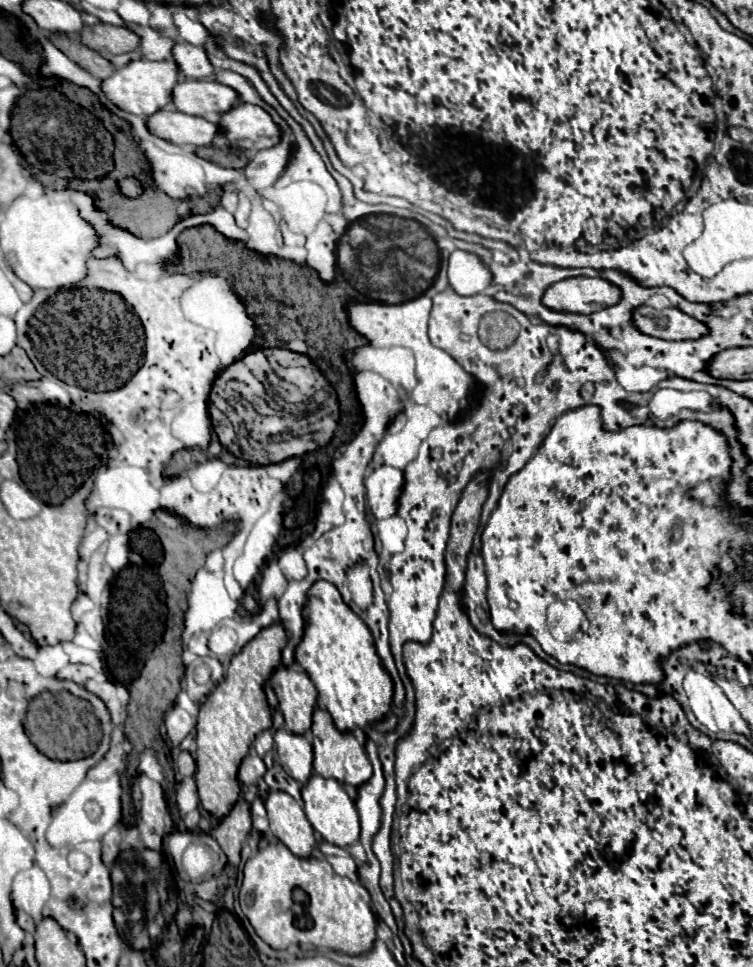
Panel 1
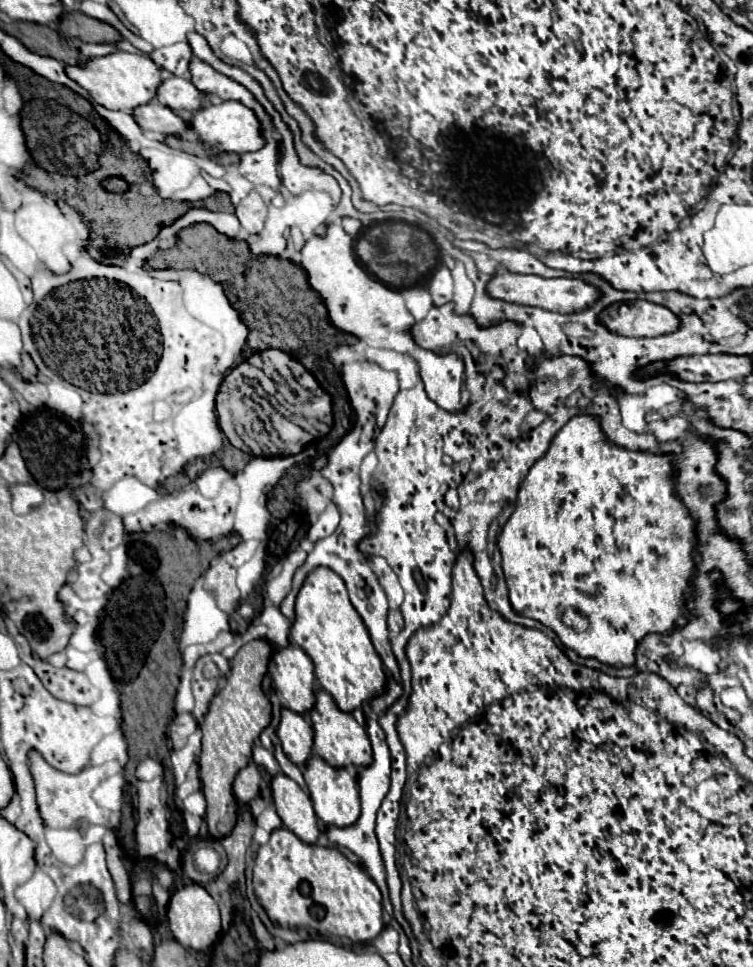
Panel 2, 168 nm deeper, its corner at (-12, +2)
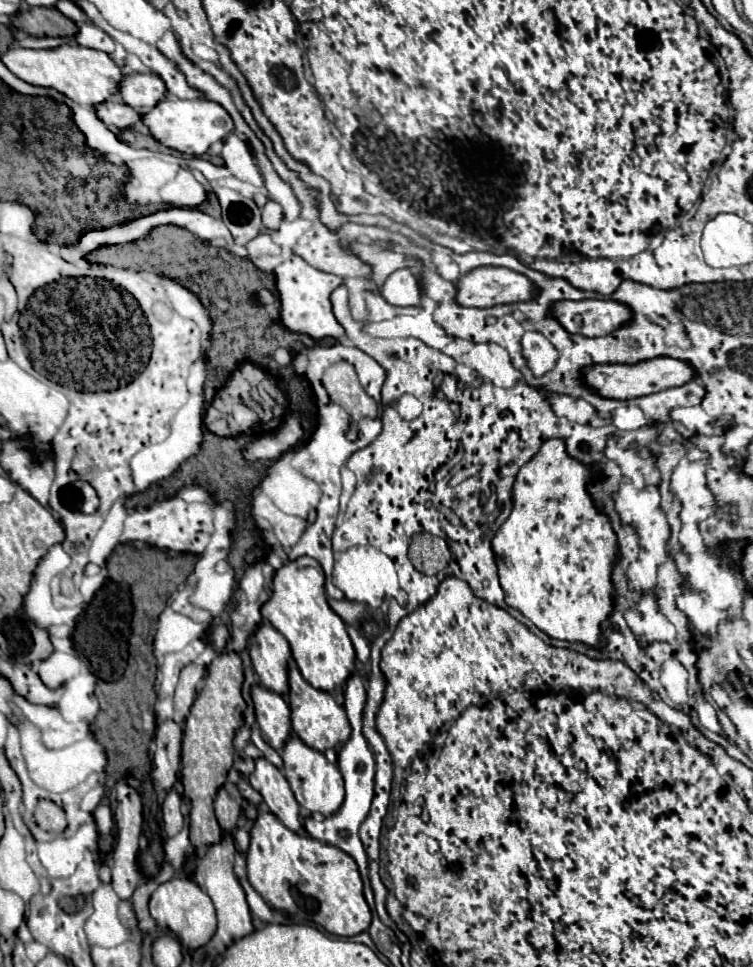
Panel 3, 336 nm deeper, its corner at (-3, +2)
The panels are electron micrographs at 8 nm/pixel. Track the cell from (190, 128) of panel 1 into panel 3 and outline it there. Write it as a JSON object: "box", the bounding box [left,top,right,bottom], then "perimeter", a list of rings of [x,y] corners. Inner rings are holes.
{"box":[95,98,141,130],"perimeter":[[[109,98],[107,102],[103,102],[103,106],[95,106],[95,114],[99,114],[99,120],[103,124],[117,126],[121,130],[141,122],[141,114],[117,98]]]}

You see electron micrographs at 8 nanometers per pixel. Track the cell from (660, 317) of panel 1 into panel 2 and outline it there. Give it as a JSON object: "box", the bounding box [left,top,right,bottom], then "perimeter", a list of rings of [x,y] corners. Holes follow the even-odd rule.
{"box":[600,300,680,338],"perimeter":[[[646,300],[614,304],[600,314],[600,320],[612,332],[636,338],[664,336],[680,328],[680,318],[672,310]]]}

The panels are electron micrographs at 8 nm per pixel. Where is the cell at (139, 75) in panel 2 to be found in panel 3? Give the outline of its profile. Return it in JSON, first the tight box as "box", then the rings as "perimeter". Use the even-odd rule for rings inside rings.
{"box":[1,44,121,106],"perimeter":[[[63,44],[47,50],[9,46],[7,52],[1,54],[1,58],[3,64],[23,82],[41,88],[53,88],[77,104],[95,106],[99,102],[105,102],[109,96],[119,94],[121,68],[105,52],[99,50],[83,48],[79,44]]]}

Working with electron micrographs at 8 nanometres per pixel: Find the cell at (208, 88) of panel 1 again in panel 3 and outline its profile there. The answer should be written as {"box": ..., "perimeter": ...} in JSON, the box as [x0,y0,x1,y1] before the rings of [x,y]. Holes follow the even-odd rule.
{"box":[119,74,165,112],"perimeter":[[[125,74],[119,82],[121,100],[133,110],[149,112],[165,96],[165,84],[155,74]]]}

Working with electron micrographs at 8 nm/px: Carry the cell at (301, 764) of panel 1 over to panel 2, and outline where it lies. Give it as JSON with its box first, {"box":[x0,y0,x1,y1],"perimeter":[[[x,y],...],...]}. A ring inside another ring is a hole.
{"box":[276,710,314,768],"perimeter":[[[282,710],[282,722],[276,734],[282,742],[284,754],[296,766],[304,768],[312,754],[312,742],[314,742],[314,730],[312,730],[310,720],[292,710]]]}

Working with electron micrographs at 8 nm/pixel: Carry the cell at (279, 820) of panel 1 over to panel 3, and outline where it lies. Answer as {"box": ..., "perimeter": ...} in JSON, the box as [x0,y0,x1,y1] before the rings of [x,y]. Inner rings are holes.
{"box":[249,758,301,832],"perimeter":[[[257,758],[255,772],[249,776],[249,784],[263,796],[267,808],[293,832],[301,828],[299,804],[289,788],[287,778],[269,760]]]}

